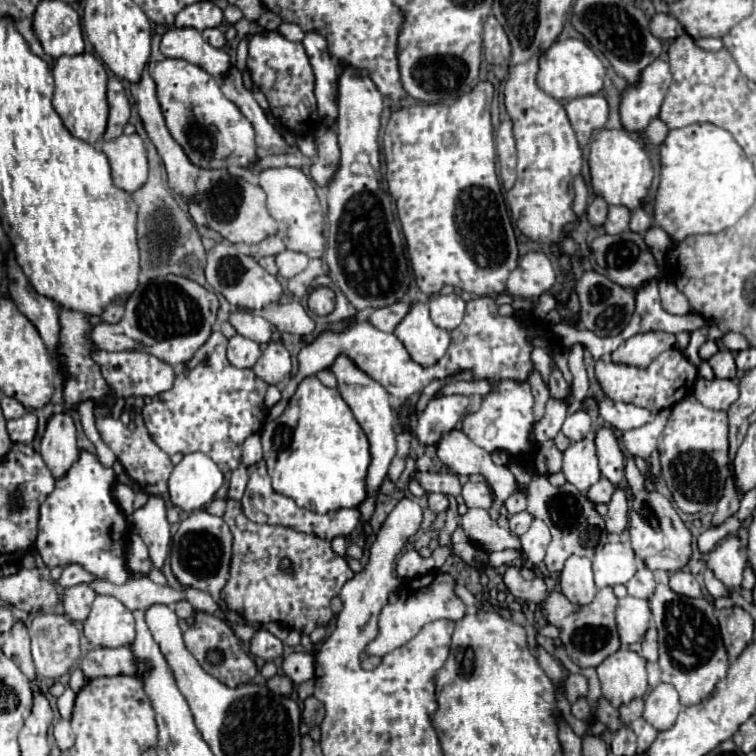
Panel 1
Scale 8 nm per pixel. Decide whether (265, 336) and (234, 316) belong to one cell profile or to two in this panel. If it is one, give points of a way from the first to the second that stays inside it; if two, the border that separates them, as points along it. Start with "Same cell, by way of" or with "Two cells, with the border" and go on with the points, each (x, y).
Same cell, by way of (250, 327)

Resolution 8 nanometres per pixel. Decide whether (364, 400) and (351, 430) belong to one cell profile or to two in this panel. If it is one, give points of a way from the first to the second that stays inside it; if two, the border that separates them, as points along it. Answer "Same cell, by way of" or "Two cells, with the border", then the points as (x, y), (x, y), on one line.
Two cells, with the border (339, 390), (343, 401), (349, 405), (355, 419), (357, 419), (363, 431), (365, 431), (365, 435), (367, 435), (370, 443), (370, 451)

